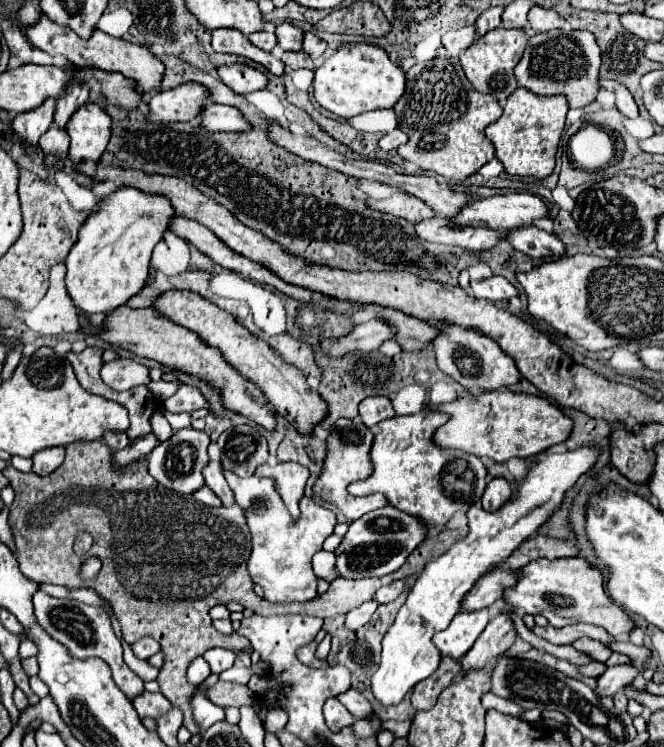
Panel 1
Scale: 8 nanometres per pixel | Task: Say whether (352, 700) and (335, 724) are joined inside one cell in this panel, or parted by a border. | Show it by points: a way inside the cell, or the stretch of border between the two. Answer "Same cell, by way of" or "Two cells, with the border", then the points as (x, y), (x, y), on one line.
Two cells, with the border (337, 697), (338, 701), (355, 718)

